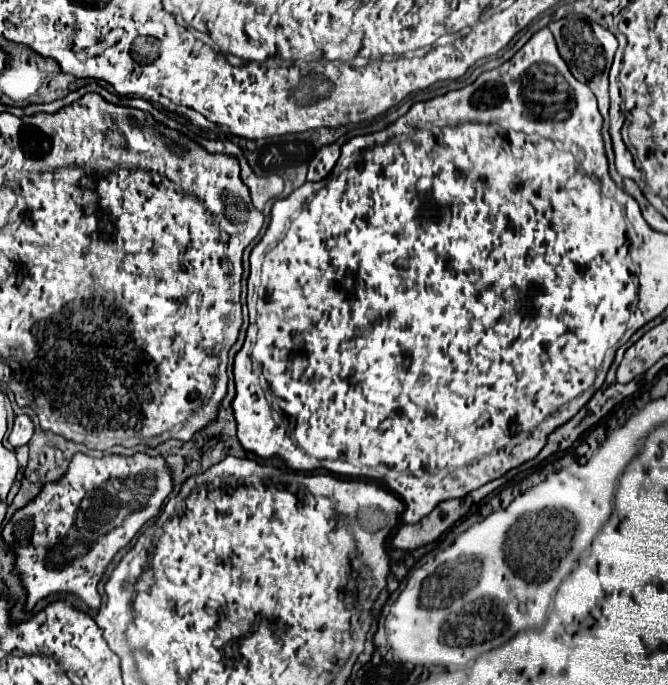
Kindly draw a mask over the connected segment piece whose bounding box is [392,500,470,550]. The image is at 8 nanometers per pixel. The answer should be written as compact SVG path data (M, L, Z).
M446 500L438 504L438 508L434 508L430 516L424 516L418 524L400 526L396 536L392 538L392 544L400 550L416 550L420 546L426 546L450 526L454 526L468 510L470 506L462 506L462 500Z

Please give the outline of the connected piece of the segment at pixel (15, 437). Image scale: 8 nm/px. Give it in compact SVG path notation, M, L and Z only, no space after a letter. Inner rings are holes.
M26 414L16 416L14 426L12 426L12 432L10 432L10 436L8 436L8 442L10 442L14 448L20 448L20 446L28 444L32 432L34 432L32 420L30 420Z

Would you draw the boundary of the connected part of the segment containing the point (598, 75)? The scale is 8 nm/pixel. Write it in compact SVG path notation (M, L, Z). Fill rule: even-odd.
M568 14L562 20L550 22L548 28L552 30L552 34L556 38L556 44L558 44L558 52L564 58L564 62L568 64L572 76L578 78L582 84L590 86L590 90L594 92L594 96L598 100L598 108L604 116L602 136L608 140L608 104L610 104L610 98L608 98L608 72L610 72L610 66L612 66L612 60L614 60L614 52L618 48L616 36L610 30L606 30L604 26L600 26L600 24L596 24L588 18L582 18L578 14Z

